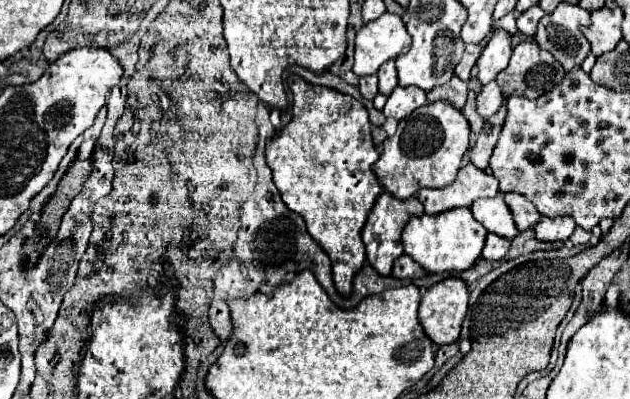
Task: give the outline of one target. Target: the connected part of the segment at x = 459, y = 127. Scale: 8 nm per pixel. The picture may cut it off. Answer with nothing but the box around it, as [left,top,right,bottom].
[373,100,469,200]

